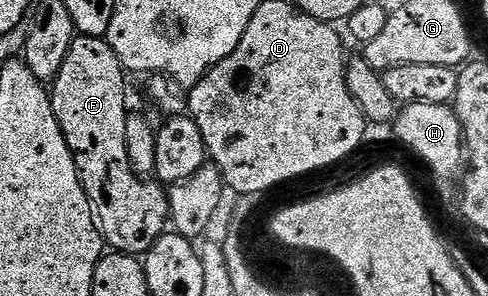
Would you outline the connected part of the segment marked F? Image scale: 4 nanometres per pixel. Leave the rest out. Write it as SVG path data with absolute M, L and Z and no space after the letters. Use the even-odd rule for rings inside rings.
M79 35L69 47L69 55L65 55L65 63L55 76L49 92L53 115L57 115L57 123L69 143L69 151L75 160L83 189L95 211L104 242L112 250L120 253L146 255L155 240L168 232L171 203L168 190L162 184L138 177L131 169L125 147L125 127L129 110L127 110L127 85L123 82L123 77L125 78L123 64L117 59L113 47L109 47L104 38Z

